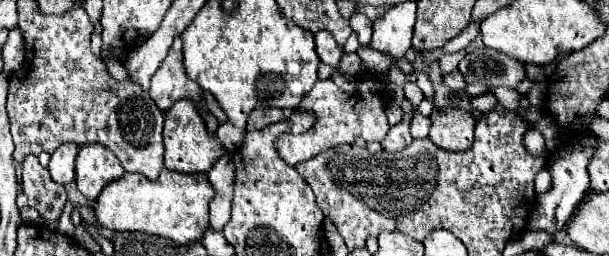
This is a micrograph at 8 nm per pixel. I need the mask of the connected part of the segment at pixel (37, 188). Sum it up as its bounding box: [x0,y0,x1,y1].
[21,155,67,225]

